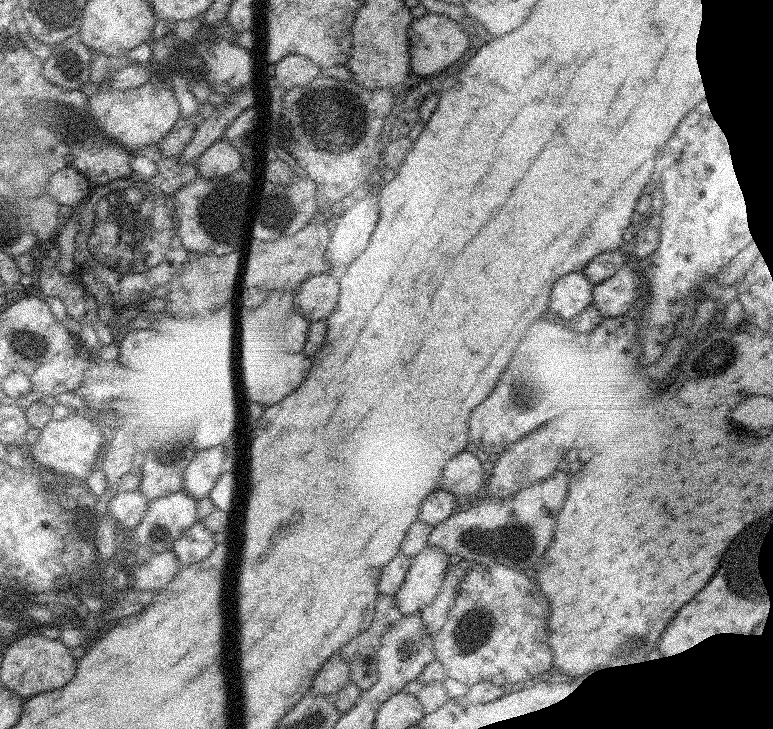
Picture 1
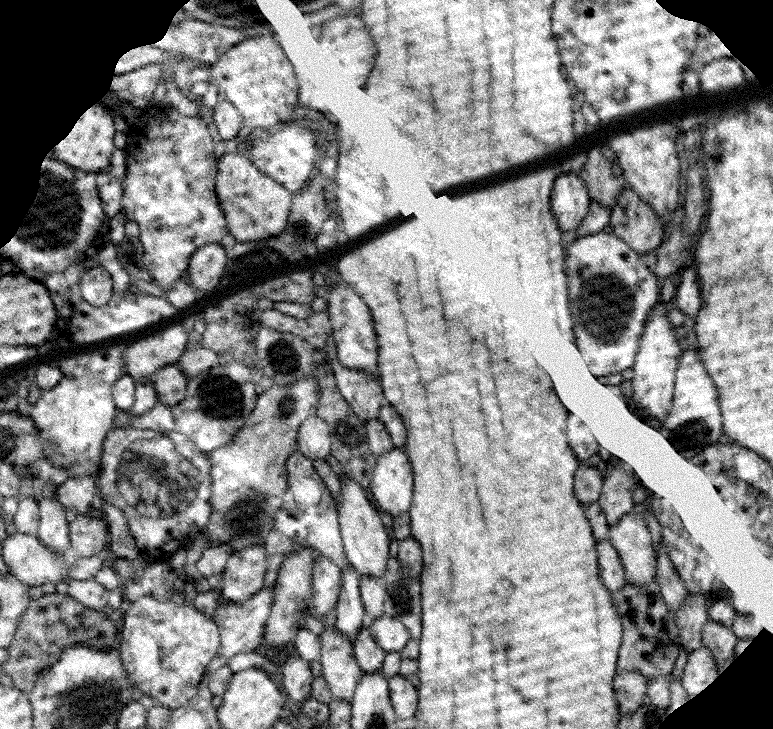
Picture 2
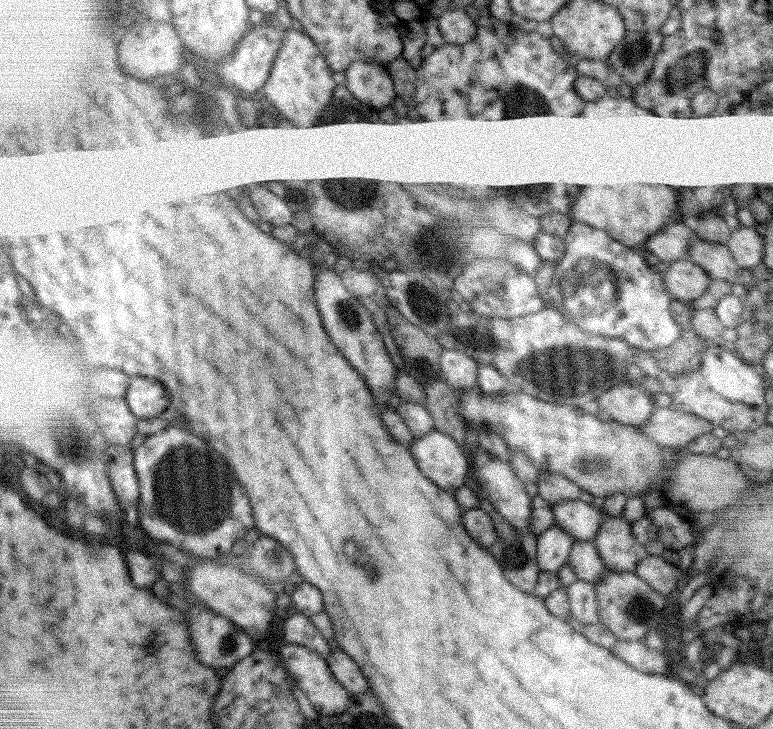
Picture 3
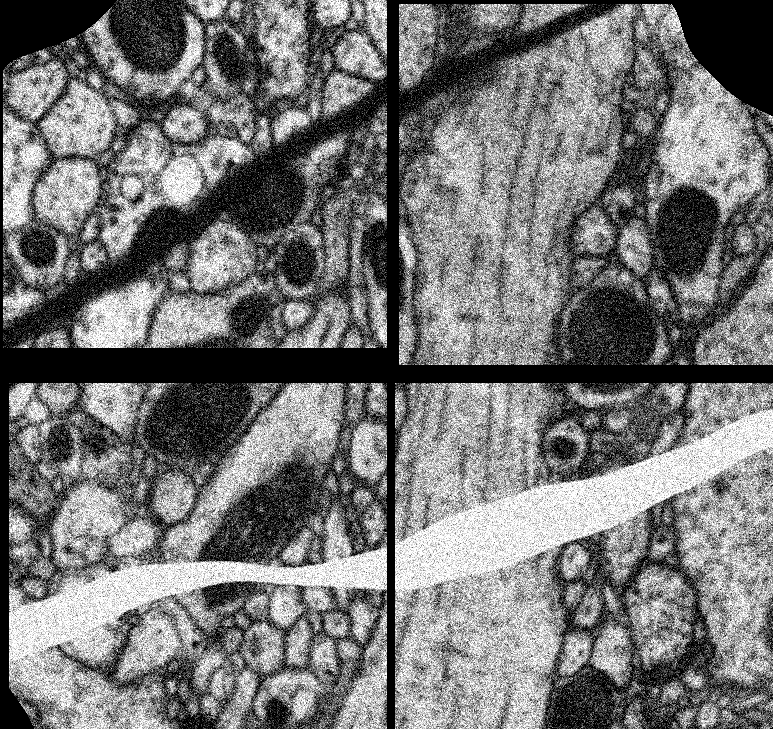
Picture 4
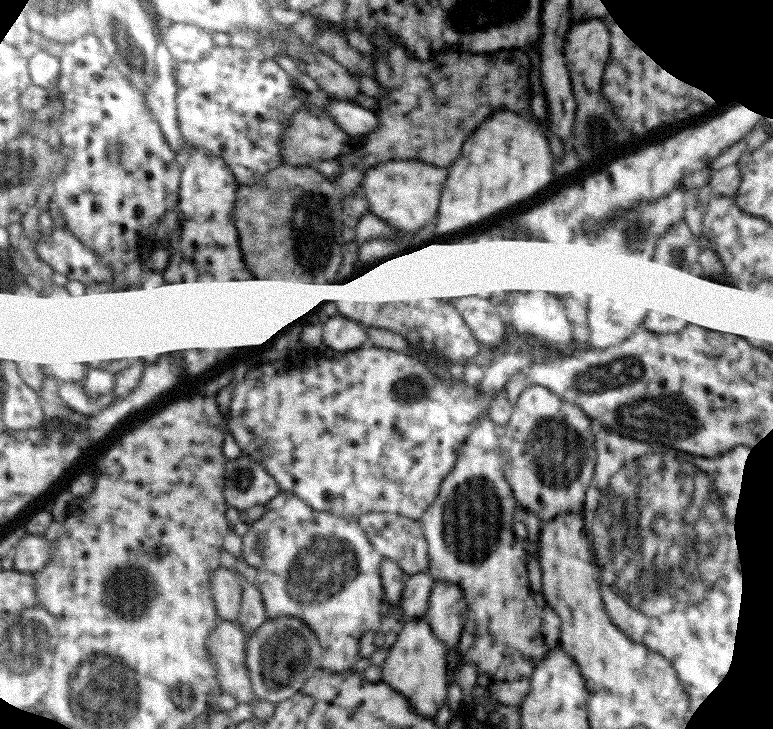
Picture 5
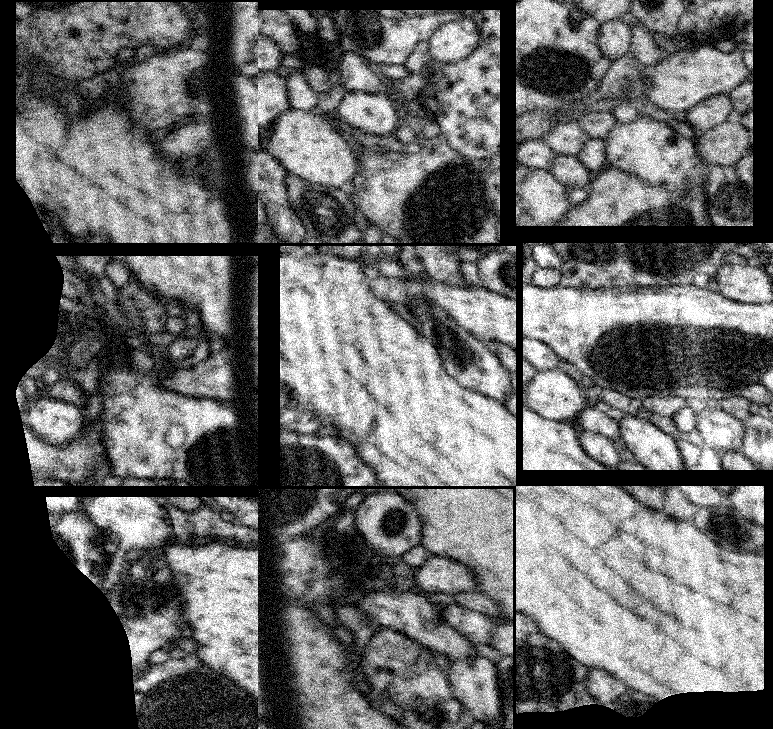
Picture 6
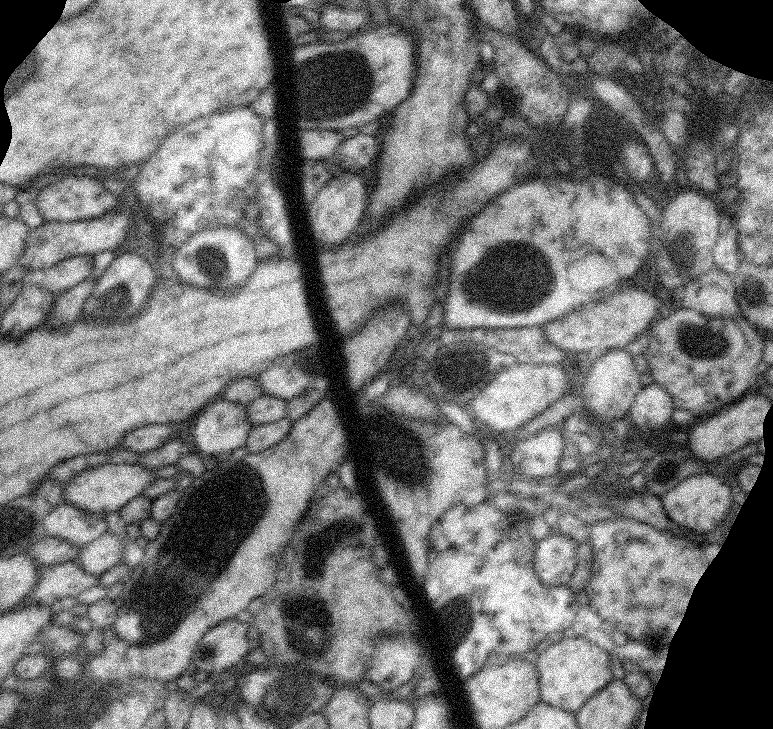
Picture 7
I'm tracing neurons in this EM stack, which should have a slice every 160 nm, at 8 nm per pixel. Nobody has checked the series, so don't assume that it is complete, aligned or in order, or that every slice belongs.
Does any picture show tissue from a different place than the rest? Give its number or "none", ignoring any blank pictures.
5

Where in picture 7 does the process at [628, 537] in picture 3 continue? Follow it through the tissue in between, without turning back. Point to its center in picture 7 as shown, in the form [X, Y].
[67, 579]

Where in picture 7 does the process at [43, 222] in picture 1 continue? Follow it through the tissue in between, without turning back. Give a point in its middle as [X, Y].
[346, 710]

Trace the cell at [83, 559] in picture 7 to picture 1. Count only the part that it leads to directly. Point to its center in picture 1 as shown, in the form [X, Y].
[215, 431]

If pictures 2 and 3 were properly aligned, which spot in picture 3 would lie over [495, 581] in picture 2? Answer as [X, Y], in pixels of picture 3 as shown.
[429, 599]

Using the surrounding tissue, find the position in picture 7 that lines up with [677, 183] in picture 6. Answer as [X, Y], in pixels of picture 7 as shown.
[343, 652]

